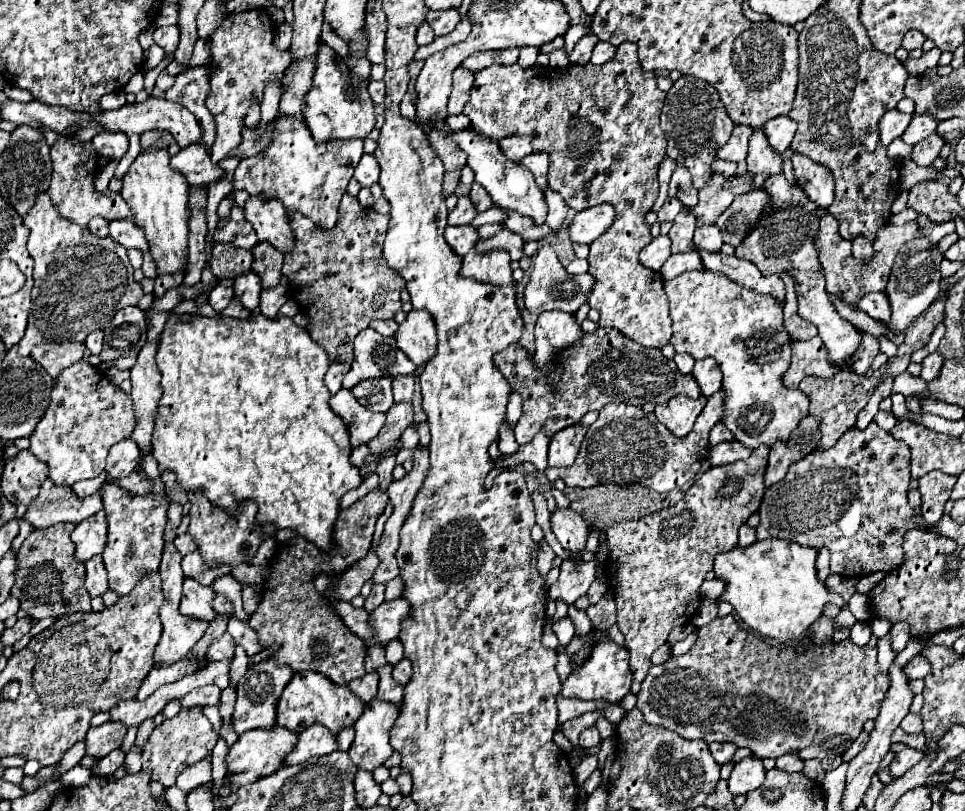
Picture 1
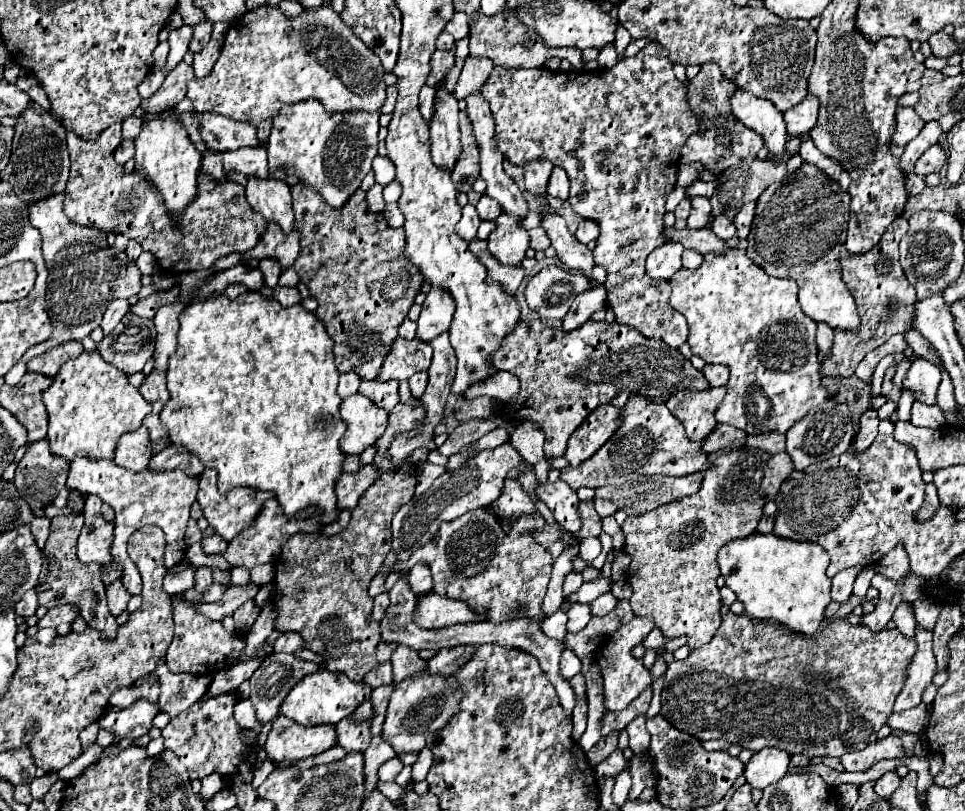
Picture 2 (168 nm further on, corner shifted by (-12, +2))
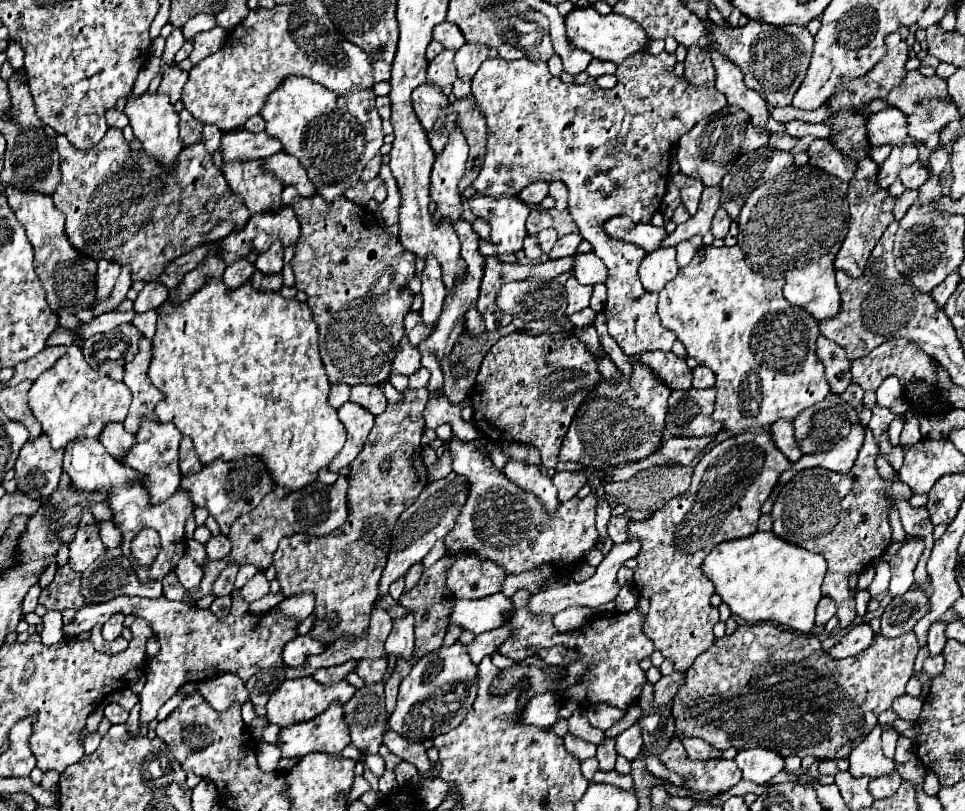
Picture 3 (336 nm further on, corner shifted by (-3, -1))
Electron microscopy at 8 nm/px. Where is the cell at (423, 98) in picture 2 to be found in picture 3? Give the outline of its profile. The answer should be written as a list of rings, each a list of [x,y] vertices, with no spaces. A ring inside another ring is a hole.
[[[422,84],[412,92],[412,104],[420,124],[428,134],[432,150],[438,154],[438,150],[444,148],[448,130],[456,126],[456,114],[448,98],[442,94],[442,90],[436,90],[436,86]]]

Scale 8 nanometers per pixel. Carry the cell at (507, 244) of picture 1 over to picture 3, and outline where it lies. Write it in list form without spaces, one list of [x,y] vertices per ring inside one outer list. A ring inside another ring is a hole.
[[[554,228],[540,230],[540,232],[532,234],[532,236],[536,238],[536,242],[538,242],[538,246],[542,248],[542,252],[544,252],[544,254],[548,254],[548,252],[552,250],[552,246],[556,244],[556,240],[558,240],[558,234],[556,234],[556,230],[554,230]]]

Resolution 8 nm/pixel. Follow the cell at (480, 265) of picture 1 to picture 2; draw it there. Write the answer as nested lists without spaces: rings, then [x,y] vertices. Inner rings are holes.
[[[499,215],[495,219],[495,231],[489,235],[489,253],[503,265],[521,265],[525,251],[529,249],[529,233],[521,227],[523,219],[509,219]]]

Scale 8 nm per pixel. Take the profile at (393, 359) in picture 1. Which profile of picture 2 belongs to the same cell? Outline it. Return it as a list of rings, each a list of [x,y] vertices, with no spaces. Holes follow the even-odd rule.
[[[395,339],[391,353],[387,355],[381,375],[381,381],[387,379],[409,379],[411,375],[415,375],[417,371],[427,371],[429,363],[431,363],[431,345],[429,343],[421,343],[421,339]]]

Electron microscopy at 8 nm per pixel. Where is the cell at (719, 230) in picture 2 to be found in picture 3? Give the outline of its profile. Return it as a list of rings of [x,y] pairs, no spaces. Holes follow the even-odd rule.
[[[718,210],[716,214],[714,214],[714,218],[712,218],[712,228],[710,228],[710,232],[714,234],[714,238],[724,238],[726,234],[728,234],[728,228],[730,228],[730,218],[728,218],[728,214],[726,214],[726,210]]]

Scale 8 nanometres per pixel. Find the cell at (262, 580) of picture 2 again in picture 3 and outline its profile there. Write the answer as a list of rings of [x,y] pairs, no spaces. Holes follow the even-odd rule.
[[[242,566],[236,576],[232,591],[232,610],[228,618],[216,618],[208,608],[202,610],[192,602],[174,602],[166,596],[160,598],[140,598],[140,596],[120,596],[112,602],[104,604],[88,604],[78,610],[62,610],[64,634],[74,638],[80,632],[88,632],[94,624],[104,624],[114,612],[134,614],[148,620],[152,630],[156,630],[156,638],[160,642],[160,654],[150,662],[146,670],[146,686],[140,692],[140,722],[148,724],[156,718],[158,708],[168,702],[176,690],[186,682],[202,682],[204,678],[212,678],[220,672],[230,672],[240,676],[244,682],[250,680],[262,668],[282,664],[282,648],[284,642],[292,640],[296,620],[280,618],[278,614],[252,614],[248,612],[248,604],[238,596],[238,588],[242,588],[254,574],[256,566]]]

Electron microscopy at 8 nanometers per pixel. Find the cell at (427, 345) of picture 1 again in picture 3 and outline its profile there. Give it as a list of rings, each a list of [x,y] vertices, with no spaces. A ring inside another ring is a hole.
[[[426,262],[424,272],[422,272],[422,310],[420,316],[424,320],[426,326],[436,326],[440,312],[442,312],[442,304],[446,298],[446,288],[444,288],[444,280],[442,280],[442,272],[440,266],[436,266],[436,262]]]

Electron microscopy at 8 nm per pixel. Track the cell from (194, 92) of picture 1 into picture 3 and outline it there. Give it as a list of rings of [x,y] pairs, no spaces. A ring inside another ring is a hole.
[[[218,26],[212,28],[212,30],[206,30],[206,32],[198,32],[194,36],[194,50],[190,54],[190,62],[192,66],[196,66],[200,60],[204,60],[206,56],[214,54],[216,50],[220,50],[220,46],[224,44],[224,38],[228,36],[226,30],[220,30]]]

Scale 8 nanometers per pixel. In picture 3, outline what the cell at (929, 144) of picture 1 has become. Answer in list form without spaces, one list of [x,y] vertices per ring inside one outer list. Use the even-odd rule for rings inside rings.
[[[914,162],[912,166],[904,168],[898,178],[902,180],[902,184],[904,184],[906,188],[920,188],[920,186],[928,180],[928,176],[930,176],[930,170],[928,170],[924,164]]]

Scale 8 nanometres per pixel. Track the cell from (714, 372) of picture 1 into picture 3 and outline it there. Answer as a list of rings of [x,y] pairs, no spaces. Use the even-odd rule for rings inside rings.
[[[696,366],[692,372],[694,372],[694,382],[692,382],[694,388],[712,388],[714,386],[714,374],[708,368]]]

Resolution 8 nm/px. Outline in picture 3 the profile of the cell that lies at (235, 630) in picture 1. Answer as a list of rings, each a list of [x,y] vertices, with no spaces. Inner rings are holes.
[[[296,636],[294,640],[286,642],[286,646],[282,648],[282,660],[286,666],[302,666],[306,656],[310,654],[320,654],[324,652],[324,642],[316,642],[314,638],[306,636]]]

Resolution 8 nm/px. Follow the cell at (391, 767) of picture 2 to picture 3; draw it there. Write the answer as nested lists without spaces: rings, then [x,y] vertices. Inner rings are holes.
[[[380,754],[364,758],[364,764],[370,768],[370,772],[372,772],[376,778],[380,778],[380,776],[384,774],[384,770],[386,770],[386,766],[384,766],[384,760],[382,760],[382,756],[380,756]]]

